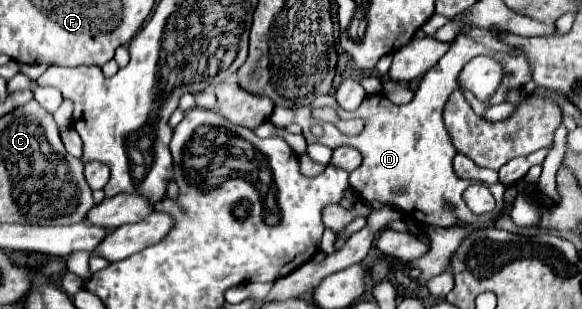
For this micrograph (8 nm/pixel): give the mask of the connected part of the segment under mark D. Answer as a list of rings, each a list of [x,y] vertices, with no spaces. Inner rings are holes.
[[[464,28],[450,44],[448,52],[436,62],[434,68],[430,68],[430,72],[422,78],[422,84],[416,92],[416,96],[412,98],[412,102],[408,104],[392,104],[392,102],[382,93],[368,94],[364,98],[358,110],[354,112],[346,112],[338,106],[334,94],[326,94],[326,96],[318,96],[310,106],[306,108],[276,108],[270,122],[276,126],[288,126],[288,116],[298,118],[298,124],[302,126],[302,134],[306,138],[308,144],[312,142],[320,142],[324,146],[330,148],[338,148],[338,146],[352,146],[362,150],[364,162],[358,170],[350,172],[350,186],[352,190],[366,202],[378,202],[378,204],[386,204],[386,206],[394,206],[398,210],[402,210],[406,216],[410,216],[414,222],[426,226],[426,224],[434,224],[434,226],[454,226],[456,222],[476,222],[480,220],[480,216],[472,214],[472,210],[466,206],[462,194],[464,190],[474,184],[474,180],[462,180],[454,174],[452,170],[452,160],[458,154],[450,134],[444,126],[442,120],[442,112],[446,106],[446,100],[450,98],[450,94],[454,90],[460,90],[458,84],[458,74],[462,72],[464,64],[470,62],[474,56],[492,56],[498,62],[502,62],[504,66],[504,78],[502,84],[498,88],[498,92],[492,96],[492,102],[480,102],[472,92],[462,90],[462,94],[466,96],[466,100],[470,102],[472,110],[486,118],[486,110],[494,104],[502,104],[506,102],[506,96],[510,90],[518,88],[522,90],[522,86],[532,80],[532,66],[526,58],[526,54],[522,54],[516,48],[506,46],[504,42],[498,40],[500,30],[496,28]],[[318,106],[332,106],[336,108],[340,118],[364,118],[366,120],[366,128],[355,136],[347,136],[342,134],[334,124],[328,122],[316,122],[322,124],[324,134],[320,138],[316,138],[310,128],[314,126],[312,120],[312,110]],[[394,190],[402,190],[402,194],[394,194]]]

